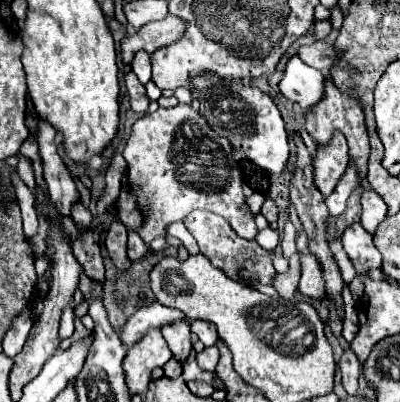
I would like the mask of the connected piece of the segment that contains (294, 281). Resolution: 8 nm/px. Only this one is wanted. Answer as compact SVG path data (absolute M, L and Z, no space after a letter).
M298 253L292 255L290 259L290 269L286 273L278 273L274 277L274 287L276 291L284 297L284 299L292 299L294 291L298 287L298 279L300 279L300 263L298 263Z

